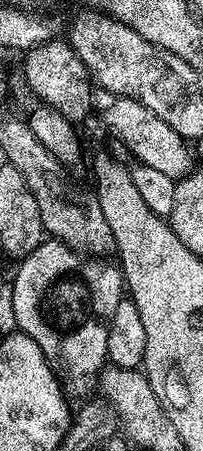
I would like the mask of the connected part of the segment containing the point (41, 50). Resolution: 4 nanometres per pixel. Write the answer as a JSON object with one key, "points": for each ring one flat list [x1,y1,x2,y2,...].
{"points":[[51,38,46,41,45,44,38,44,35,48,29,49,25,53,26,61,22,64,22,72,24,77,24,83,31,93,34,92,39,101,48,105,50,108,55,108,60,115,66,116,71,122,79,122,85,118,89,112,92,112,92,105,94,103,95,93,90,92,92,89,92,77,87,72,84,62,80,62,80,58,74,52,74,48,65,39,58,40,59,38]]}

